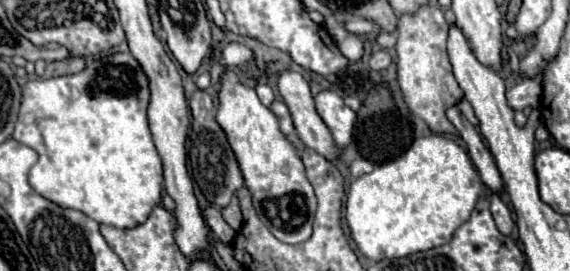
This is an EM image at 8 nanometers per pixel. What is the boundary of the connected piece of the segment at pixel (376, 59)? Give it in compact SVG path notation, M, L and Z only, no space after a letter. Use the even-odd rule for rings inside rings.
M376 50L376 52L372 52L372 56L370 56L370 66L372 66L374 70L384 70L384 68L388 68L388 66L390 66L390 54L388 54L386 50Z

